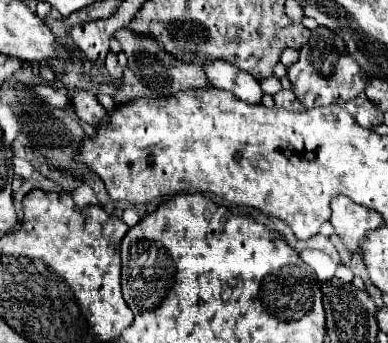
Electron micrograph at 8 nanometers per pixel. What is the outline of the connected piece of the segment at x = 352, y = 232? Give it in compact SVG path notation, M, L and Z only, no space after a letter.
M338 196L332 202L332 226L336 234L344 240L348 252L360 252L358 240L364 238L368 230L368 220L370 220L370 210L366 206L360 206L352 202L346 196Z

